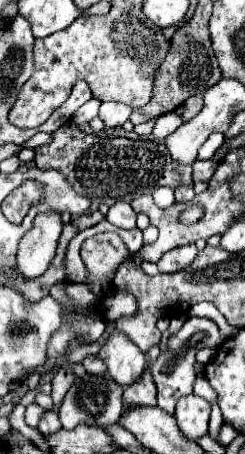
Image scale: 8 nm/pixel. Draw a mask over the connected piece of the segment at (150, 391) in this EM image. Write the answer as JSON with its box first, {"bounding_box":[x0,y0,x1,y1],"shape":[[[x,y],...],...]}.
{"bounding_box":[123,367,157,405],"shape":[[[149,367],[143,371],[143,375],[127,385],[123,389],[123,405],[157,405],[157,391],[155,391],[155,381],[151,377]]]}

